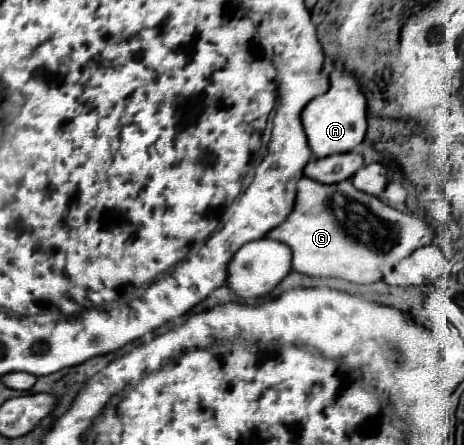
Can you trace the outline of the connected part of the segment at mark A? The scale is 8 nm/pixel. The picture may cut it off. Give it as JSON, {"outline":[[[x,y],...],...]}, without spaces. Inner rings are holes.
{"outline":[[[326,60],[324,70],[328,76],[328,90],[316,98],[312,98],[306,104],[306,110],[302,112],[302,124],[304,132],[308,136],[308,144],[316,158],[350,152],[354,150],[366,134],[368,128],[368,112],[366,112],[366,96],[360,90],[360,82],[352,72],[346,72],[340,62]]]}

